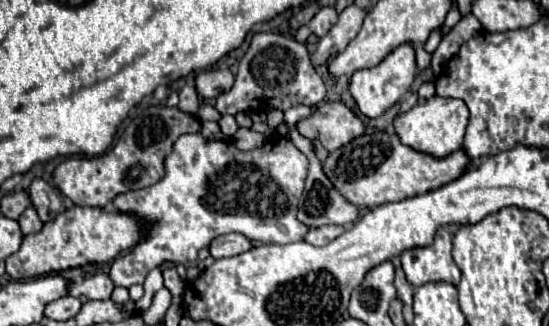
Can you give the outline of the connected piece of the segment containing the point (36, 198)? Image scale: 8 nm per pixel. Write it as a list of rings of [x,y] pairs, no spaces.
[[[34,179],[32,185],[28,187],[28,195],[30,195],[30,201],[34,205],[34,209],[38,211],[38,217],[42,219],[42,223],[46,221],[52,221],[56,217],[56,213],[50,211],[50,193],[56,191],[50,183],[42,181],[42,179]]]

